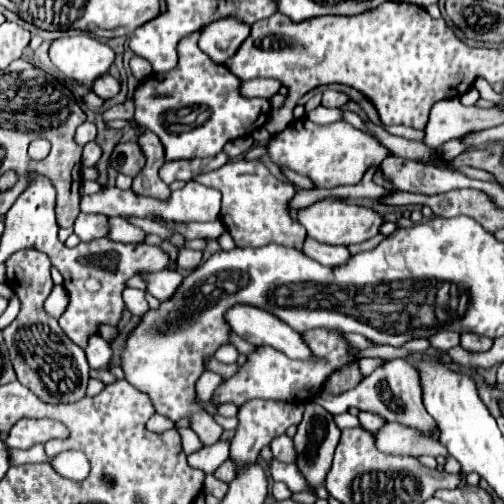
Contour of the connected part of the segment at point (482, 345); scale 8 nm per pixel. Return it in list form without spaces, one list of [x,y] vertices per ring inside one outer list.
[[[464,333],[460,335],[460,345],[466,351],[488,351],[492,347],[492,339],[484,337],[484,335],[472,335],[472,333]]]

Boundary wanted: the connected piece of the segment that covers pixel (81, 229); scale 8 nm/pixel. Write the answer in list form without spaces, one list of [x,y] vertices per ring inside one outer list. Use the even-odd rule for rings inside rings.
[[[80,213],[74,221],[74,233],[82,239],[82,241],[92,241],[92,239],[100,239],[108,233],[108,217],[106,215],[88,215],[88,213]]]

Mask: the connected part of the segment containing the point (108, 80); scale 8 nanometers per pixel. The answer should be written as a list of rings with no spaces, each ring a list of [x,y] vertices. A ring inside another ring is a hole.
[[[108,73],[108,75],[104,75],[92,83],[92,91],[102,99],[112,99],[120,93],[120,83]]]

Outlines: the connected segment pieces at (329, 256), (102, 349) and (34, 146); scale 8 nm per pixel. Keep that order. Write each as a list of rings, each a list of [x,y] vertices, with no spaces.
[[[306,239],[304,243],[304,253],[318,261],[320,265],[326,265],[326,267],[342,267],[344,263],[348,263],[350,259],[350,251],[348,247],[342,247],[342,245],[324,245],[324,243],[318,243],[314,239]]]
[[[98,333],[88,339],[88,347],[84,347],[84,353],[92,369],[108,369],[108,365],[112,363],[112,349]]]
[[[46,139],[32,141],[28,147],[28,153],[32,159],[44,159],[50,153],[50,141],[46,141]]]

